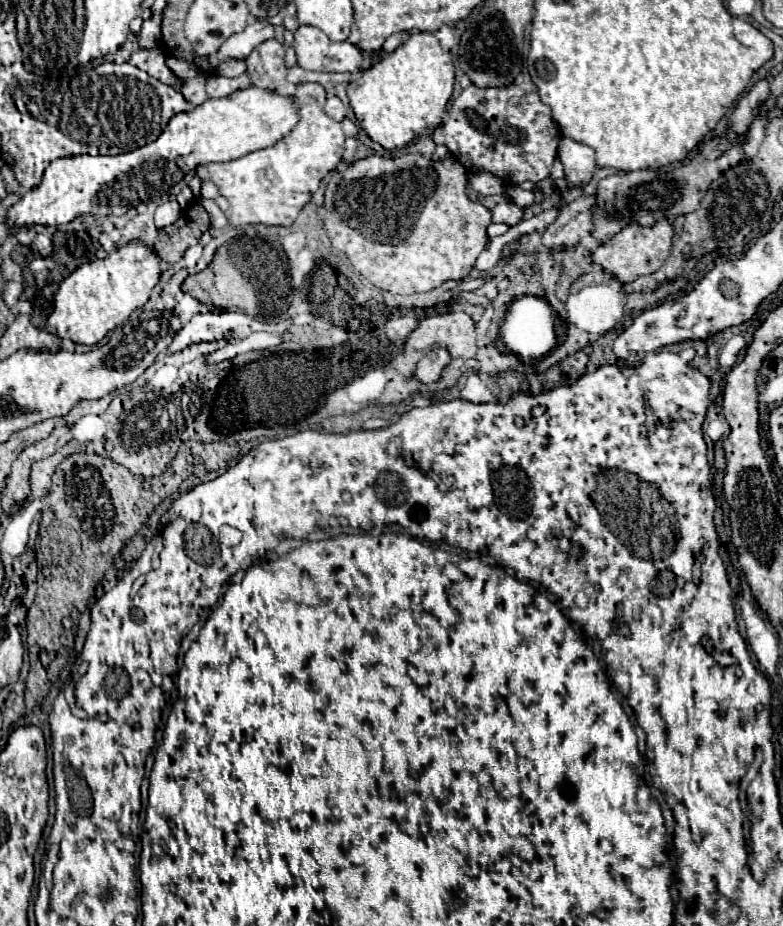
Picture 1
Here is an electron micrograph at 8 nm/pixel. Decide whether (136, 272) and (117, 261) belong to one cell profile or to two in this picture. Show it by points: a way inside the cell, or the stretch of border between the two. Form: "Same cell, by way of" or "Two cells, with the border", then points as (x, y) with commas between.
Same cell, by way of (126, 267)

